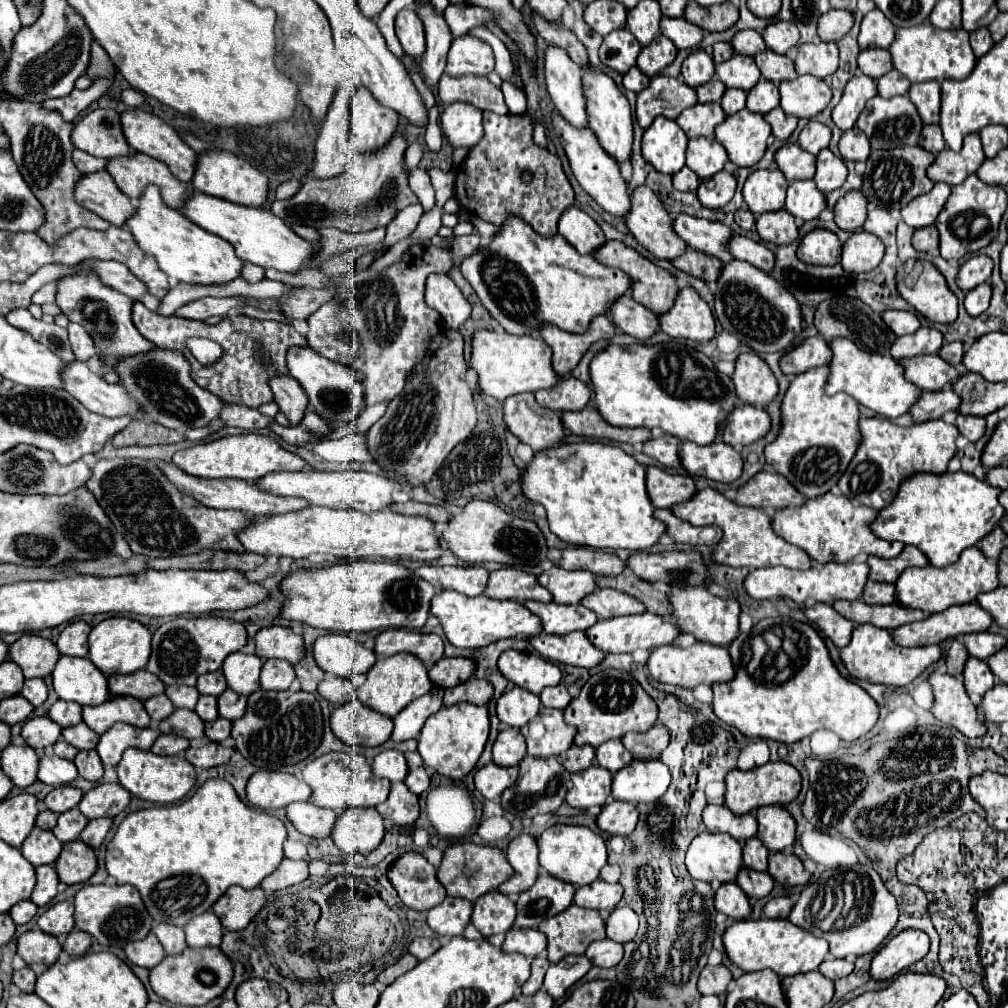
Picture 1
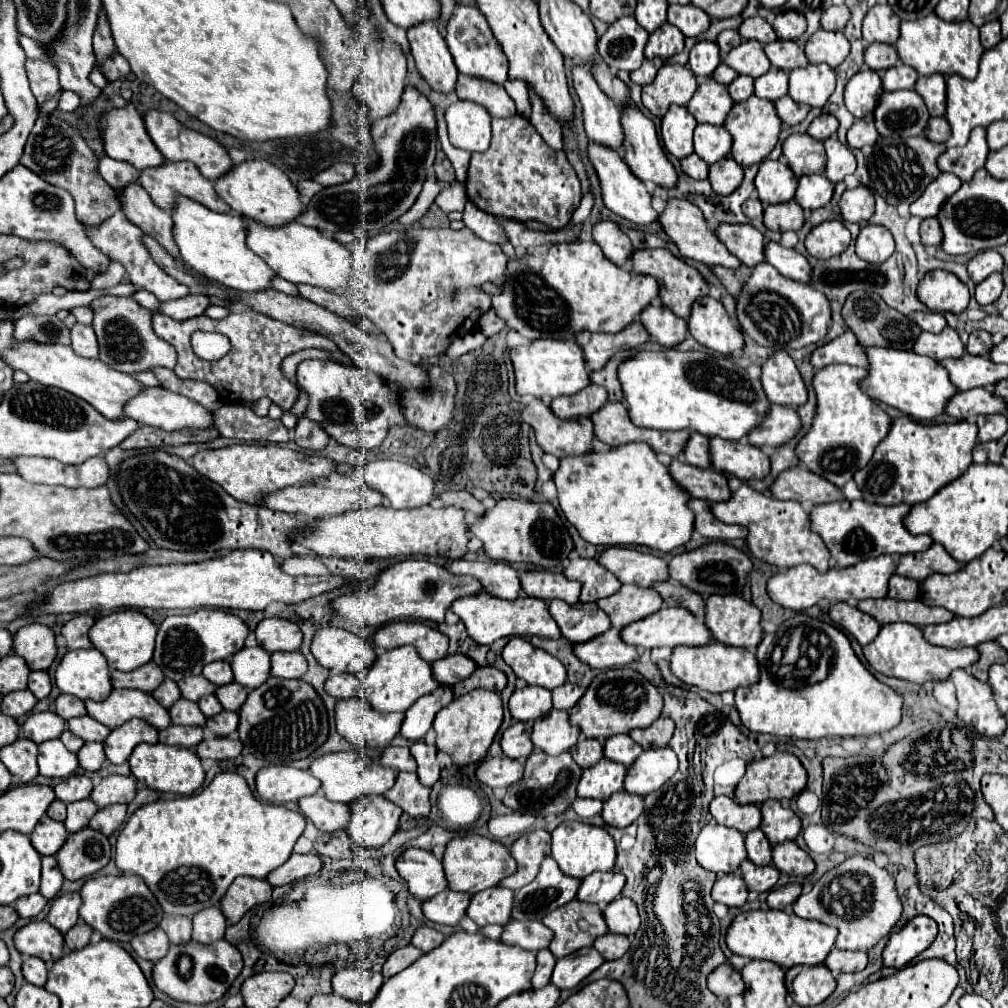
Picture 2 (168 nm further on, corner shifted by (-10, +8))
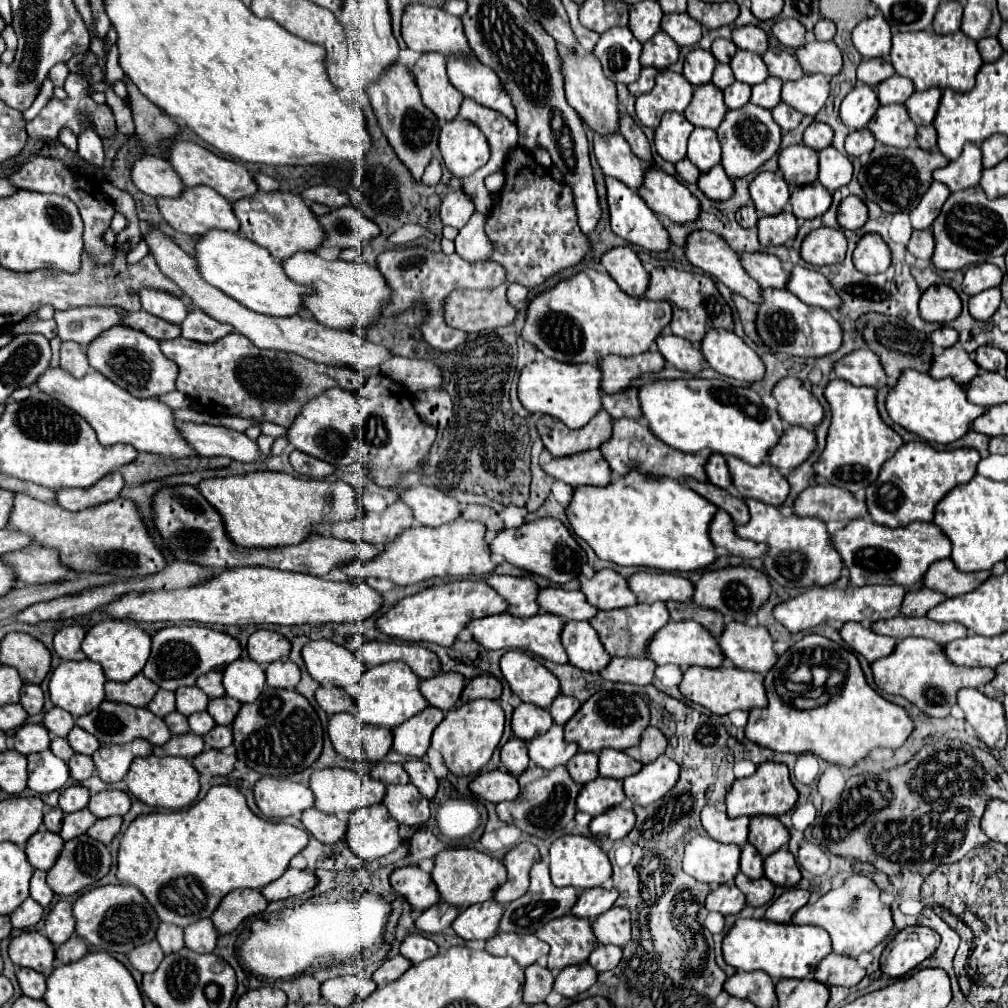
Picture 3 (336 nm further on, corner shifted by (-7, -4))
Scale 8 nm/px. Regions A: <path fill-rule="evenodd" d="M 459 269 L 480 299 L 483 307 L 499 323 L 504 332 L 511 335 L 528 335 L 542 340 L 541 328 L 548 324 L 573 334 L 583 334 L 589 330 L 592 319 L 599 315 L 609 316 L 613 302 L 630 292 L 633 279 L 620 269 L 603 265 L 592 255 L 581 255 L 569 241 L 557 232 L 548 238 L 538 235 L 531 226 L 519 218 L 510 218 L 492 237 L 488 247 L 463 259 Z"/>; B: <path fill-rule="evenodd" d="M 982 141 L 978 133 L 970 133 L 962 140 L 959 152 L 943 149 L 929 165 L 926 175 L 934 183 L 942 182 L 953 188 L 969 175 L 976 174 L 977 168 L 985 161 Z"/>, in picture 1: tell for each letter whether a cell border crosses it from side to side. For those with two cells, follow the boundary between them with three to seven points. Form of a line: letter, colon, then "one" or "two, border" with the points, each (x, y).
A: one
B: one

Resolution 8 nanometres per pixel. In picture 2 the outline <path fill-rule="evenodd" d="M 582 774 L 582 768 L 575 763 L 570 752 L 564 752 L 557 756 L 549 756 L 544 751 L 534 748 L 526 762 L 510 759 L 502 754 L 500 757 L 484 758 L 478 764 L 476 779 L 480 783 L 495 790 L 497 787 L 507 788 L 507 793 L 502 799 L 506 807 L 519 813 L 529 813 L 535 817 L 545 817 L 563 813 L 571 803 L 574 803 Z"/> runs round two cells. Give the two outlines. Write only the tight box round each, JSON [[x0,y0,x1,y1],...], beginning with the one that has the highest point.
[[502,748,582,817],[476,754,524,790]]

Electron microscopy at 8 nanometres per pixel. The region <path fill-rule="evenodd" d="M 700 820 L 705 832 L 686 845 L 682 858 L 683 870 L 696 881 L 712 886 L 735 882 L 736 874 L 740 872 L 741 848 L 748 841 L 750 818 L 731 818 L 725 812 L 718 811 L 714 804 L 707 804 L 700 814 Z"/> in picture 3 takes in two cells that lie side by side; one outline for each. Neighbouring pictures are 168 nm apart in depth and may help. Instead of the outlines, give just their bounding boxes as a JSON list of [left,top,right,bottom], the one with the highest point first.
[[700,804,750,848],[683,833,741,886]]

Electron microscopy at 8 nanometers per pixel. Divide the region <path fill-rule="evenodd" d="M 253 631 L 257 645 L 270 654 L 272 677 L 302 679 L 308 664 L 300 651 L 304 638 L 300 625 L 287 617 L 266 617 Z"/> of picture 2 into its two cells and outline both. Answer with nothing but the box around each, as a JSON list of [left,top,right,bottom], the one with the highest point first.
[[253,617,303,654],[270,650,308,679]]

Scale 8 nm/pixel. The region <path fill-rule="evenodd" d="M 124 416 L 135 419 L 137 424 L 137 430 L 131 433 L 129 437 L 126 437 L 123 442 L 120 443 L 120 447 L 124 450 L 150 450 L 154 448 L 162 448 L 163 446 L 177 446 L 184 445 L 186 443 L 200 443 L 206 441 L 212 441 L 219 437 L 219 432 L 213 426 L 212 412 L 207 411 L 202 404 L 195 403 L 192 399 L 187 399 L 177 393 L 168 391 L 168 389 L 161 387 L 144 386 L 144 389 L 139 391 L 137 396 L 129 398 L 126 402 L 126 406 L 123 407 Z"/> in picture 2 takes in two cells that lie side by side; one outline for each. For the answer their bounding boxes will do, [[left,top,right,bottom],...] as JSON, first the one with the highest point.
[[123,386,213,431],[120,425,219,450]]

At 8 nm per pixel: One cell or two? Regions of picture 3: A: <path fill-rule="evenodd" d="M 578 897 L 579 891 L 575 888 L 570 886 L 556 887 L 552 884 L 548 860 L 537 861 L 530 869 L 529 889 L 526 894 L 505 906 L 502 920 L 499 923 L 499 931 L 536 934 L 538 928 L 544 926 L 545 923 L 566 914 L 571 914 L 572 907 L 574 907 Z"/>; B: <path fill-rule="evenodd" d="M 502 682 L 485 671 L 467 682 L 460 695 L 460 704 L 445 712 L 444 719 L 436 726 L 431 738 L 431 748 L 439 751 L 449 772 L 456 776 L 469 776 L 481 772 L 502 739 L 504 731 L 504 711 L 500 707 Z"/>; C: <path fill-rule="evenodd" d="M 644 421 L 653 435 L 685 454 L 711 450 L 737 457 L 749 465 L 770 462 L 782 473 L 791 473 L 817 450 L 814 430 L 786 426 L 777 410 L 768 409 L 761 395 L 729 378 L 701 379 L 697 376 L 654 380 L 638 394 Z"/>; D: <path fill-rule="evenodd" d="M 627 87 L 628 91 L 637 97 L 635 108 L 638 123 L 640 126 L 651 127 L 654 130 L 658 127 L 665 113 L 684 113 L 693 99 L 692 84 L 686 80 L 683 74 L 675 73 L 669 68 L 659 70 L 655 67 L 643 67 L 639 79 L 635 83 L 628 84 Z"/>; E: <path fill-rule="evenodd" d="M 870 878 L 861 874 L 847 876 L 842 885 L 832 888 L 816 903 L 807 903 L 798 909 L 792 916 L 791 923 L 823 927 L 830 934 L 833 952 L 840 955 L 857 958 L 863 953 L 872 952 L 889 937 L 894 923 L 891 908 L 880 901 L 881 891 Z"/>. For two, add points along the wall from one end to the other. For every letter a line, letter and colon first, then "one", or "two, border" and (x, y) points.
A: one
B: two, border (498, 700), (481, 697), (460, 703)
C: two, border (786, 426), (779, 440), (767, 455), (767, 461)
D: two, border (659, 70), (655, 74), (654, 84), (651, 89), (637, 98)
E: one

